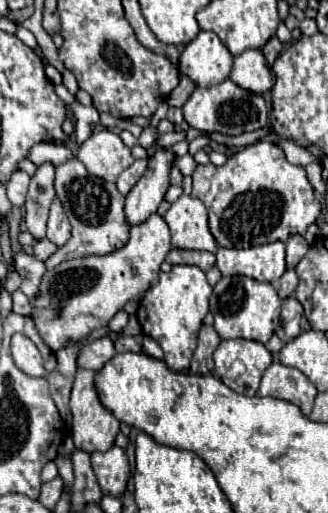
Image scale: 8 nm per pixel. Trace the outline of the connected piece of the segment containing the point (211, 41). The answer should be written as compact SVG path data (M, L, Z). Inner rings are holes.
M201 31L181 53L179 71L191 77L197 87L215 85L229 77L233 57L221 39L211 31Z

